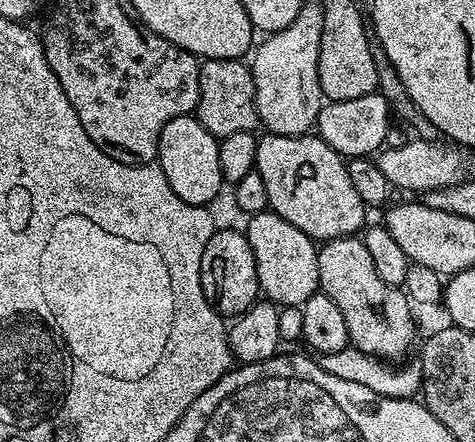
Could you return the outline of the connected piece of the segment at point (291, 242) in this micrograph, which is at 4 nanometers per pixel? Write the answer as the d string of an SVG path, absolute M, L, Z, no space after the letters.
M271 209L253 214L247 219L248 243L254 252L254 264L260 281L260 293L269 302L281 306L303 306L320 288L318 280L317 243L306 236L290 220L272 213Z

